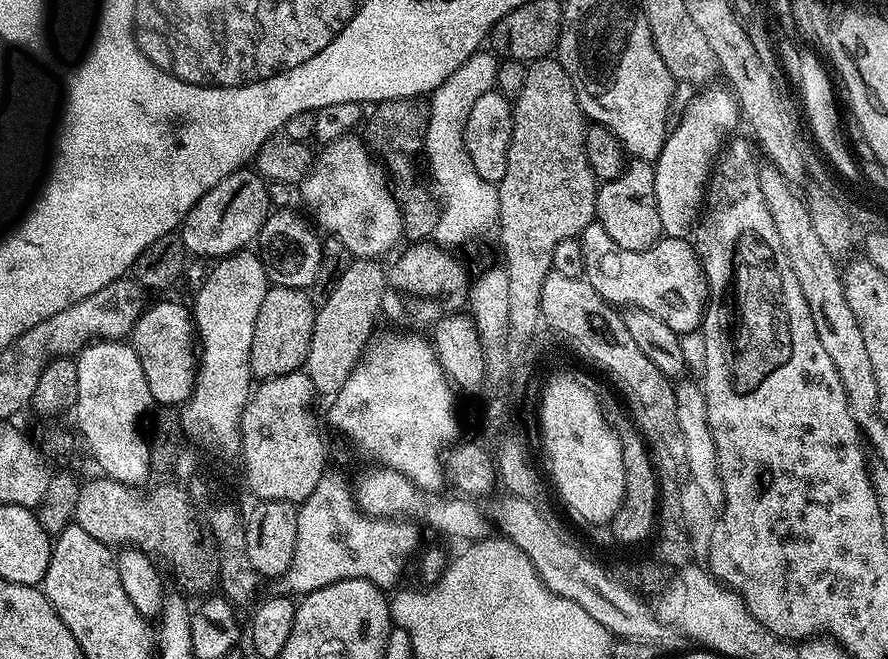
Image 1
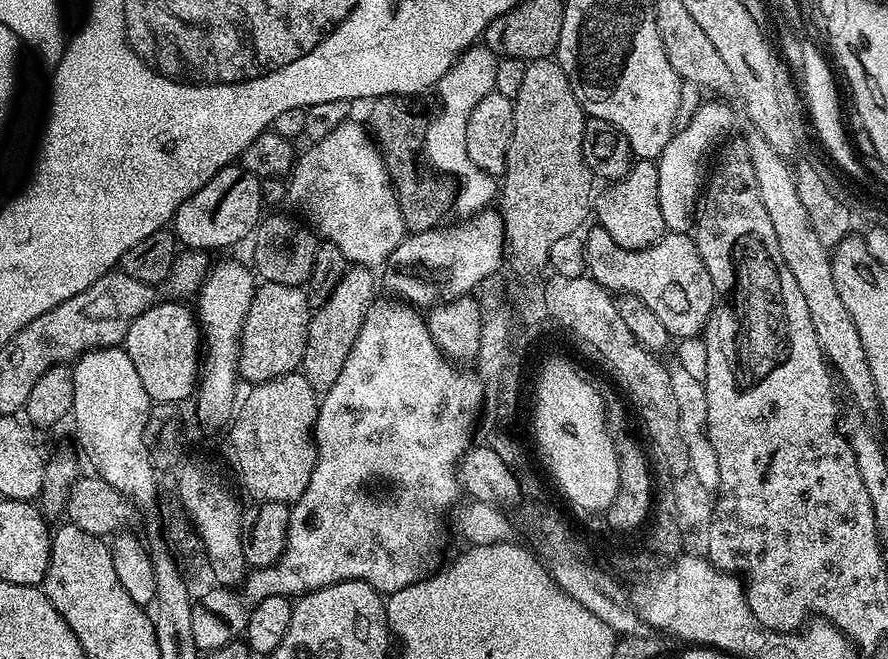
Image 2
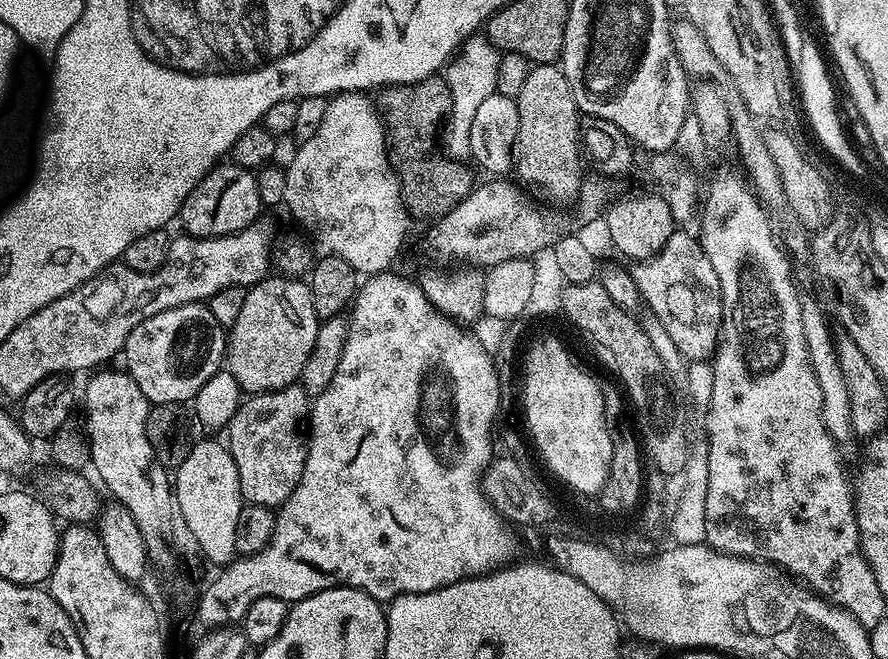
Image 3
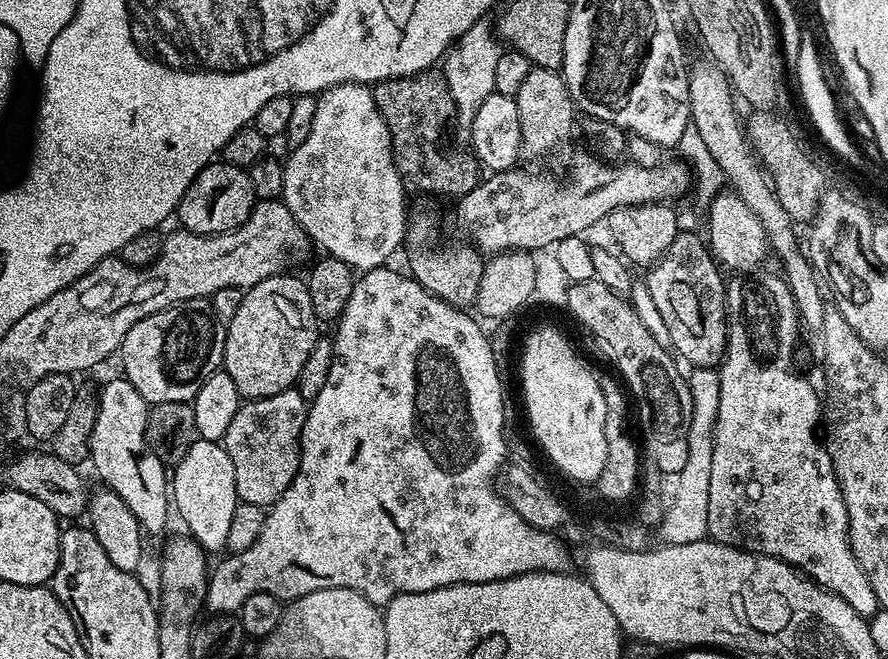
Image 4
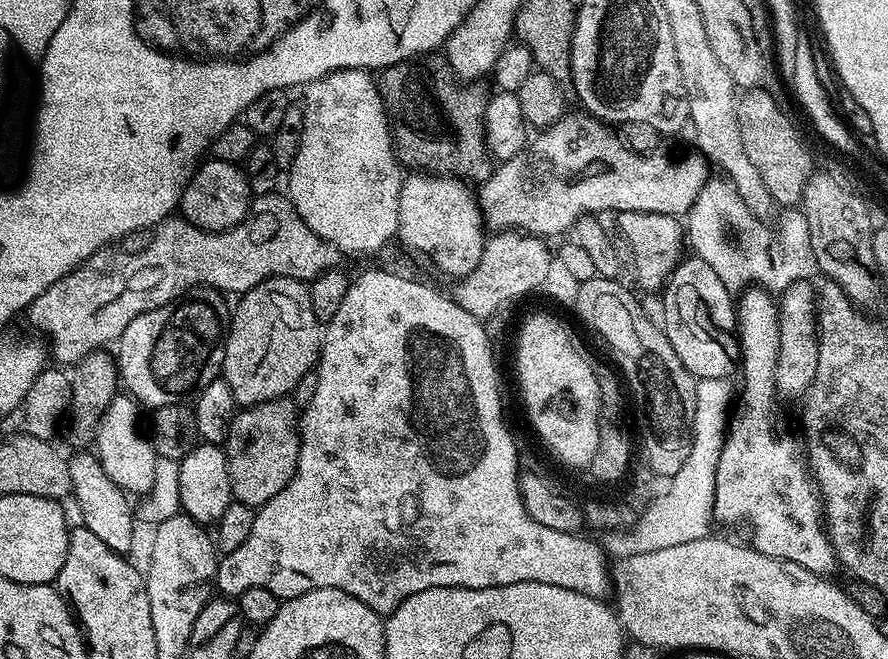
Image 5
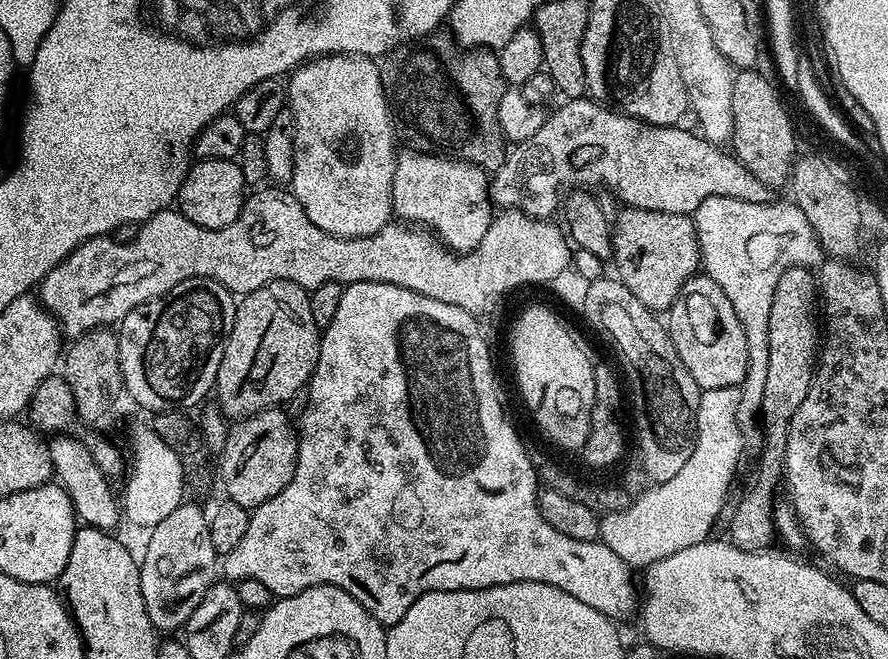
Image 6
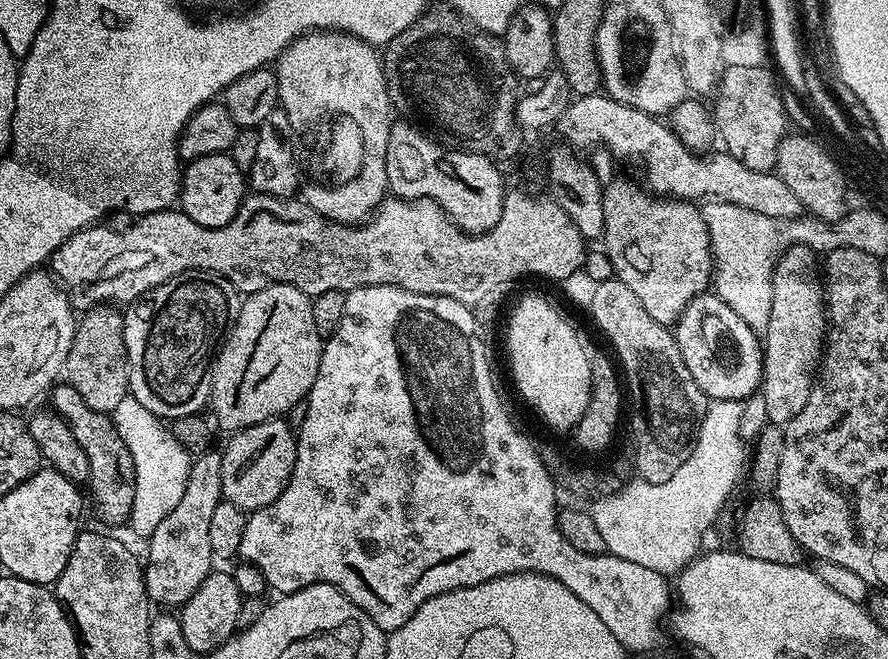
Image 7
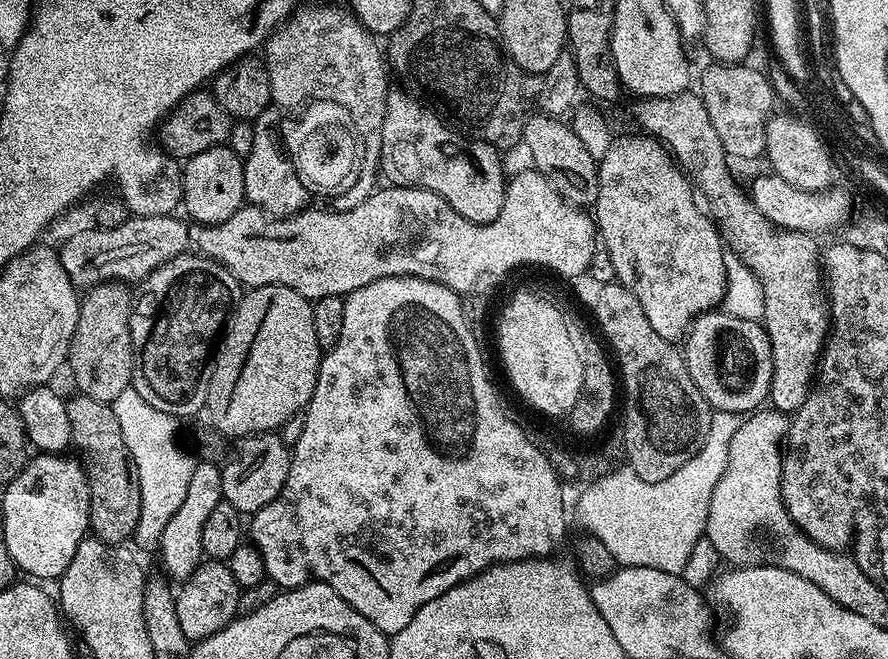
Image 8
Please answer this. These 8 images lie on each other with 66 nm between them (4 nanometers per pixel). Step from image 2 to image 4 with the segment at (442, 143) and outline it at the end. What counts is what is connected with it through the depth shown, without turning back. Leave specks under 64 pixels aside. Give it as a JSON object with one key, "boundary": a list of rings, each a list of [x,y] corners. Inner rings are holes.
{"boundary":[[[482,19],[474,26],[470,26],[470,30],[466,30],[466,34],[462,34],[456,39],[456,43],[448,49],[442,60],[442,71],[450,86],[452,101],[456,103],[454,124],[455,127],[460,127],[456,136],[464,141],[469,139],[469,129],[474,122],[474,114],[478,114],[482,102],[486,102],[486,98],[490,98],[492,93],[496,91],[494,77],[502,44],[494,31],[493,25],[491,28],[488,23],[487,19]]]}

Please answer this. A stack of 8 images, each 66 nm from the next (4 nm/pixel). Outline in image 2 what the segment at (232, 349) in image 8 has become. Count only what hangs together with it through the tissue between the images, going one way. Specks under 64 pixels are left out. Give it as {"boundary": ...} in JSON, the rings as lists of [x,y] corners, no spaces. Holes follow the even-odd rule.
{"boundary":[[[261,283],[256,289],[250,310],[246,314],[244,333],[240,336],[239,375],[255,386],[297,371],[306,350],[310,319],[310,296],[303,287]]]}

